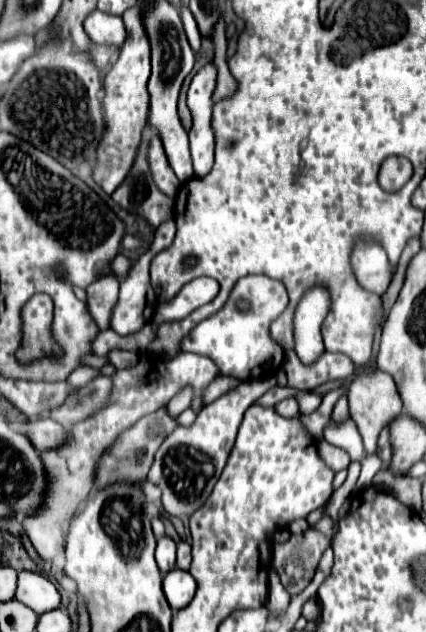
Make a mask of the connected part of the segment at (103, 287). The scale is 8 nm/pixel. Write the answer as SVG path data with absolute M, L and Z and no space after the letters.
M108 274L100 276L88 286L88 306L90 314L100 330L110 328L110 312L114 308L114 302L118 300L118 278Z

